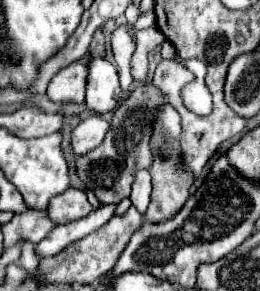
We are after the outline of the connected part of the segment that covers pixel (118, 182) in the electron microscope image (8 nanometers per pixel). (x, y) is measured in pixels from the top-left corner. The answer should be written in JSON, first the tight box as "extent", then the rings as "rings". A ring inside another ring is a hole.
{"extent":[77,82,167,204],"rings":[[[151,82],[139,84],[113,112],[113,122],[107,130],[105,144],[91,150],[83,158],[77,158],[77,174],[85,186],[89,186],[101,204],[119,204],[131,192],[133,174],[139,168],[149,168],[153,164],[151,154],[151,134],[153,124],[161,106],[167,104],[165,94]]]}

